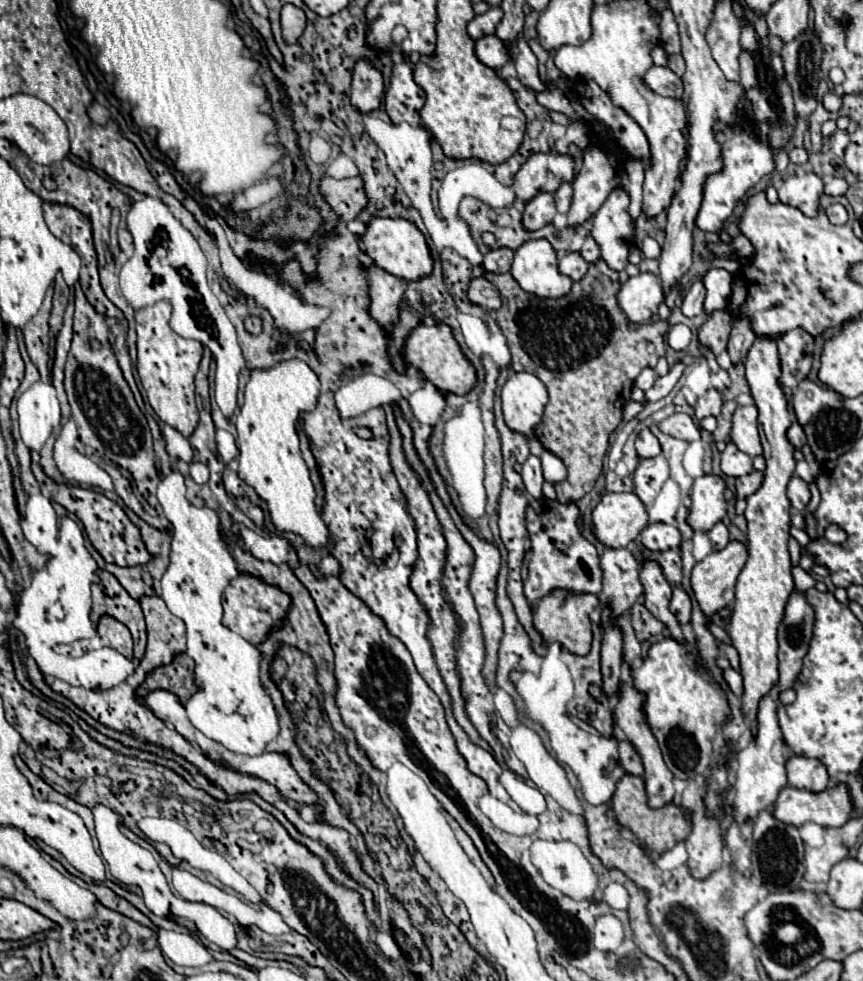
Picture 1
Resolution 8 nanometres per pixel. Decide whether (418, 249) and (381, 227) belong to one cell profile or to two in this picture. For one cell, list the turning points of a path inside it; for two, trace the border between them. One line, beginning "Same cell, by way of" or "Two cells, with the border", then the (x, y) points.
Same cell, by way of (401, 238)

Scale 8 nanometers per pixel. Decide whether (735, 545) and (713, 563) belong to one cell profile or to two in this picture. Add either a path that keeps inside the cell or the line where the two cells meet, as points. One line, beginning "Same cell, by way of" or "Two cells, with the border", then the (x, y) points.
Same cell, by way of (724, 555)

